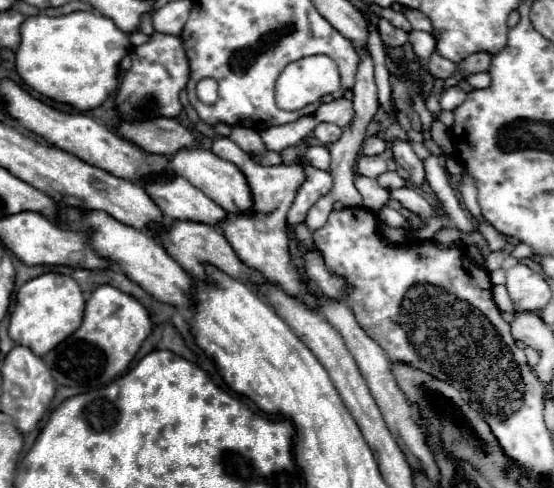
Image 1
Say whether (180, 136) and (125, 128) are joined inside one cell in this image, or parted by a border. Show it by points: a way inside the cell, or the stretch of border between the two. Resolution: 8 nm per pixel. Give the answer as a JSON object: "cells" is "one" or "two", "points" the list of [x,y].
{"cells":"one","points":[[152,134]]}

